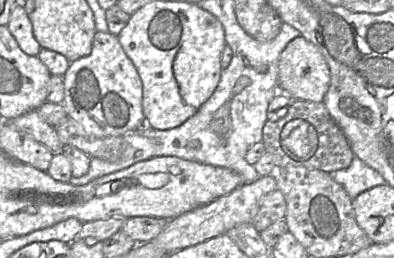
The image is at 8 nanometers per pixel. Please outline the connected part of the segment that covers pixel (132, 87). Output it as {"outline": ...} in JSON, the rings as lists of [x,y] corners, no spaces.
{"outline":[[[97,31],[90,55],[71,62],[63,79],[62,103],[68,116],[78,122],[88,135],[96,138],[124,136],[146,124],[142,82],[118,36]]]}

